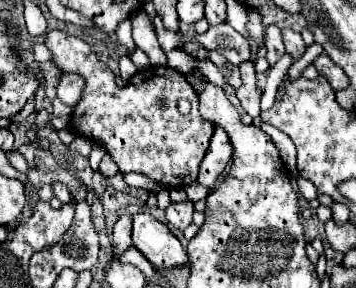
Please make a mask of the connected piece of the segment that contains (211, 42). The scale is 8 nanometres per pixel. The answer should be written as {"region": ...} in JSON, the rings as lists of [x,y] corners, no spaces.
{"region":[[[227,22],[219,26],[209,26],[205,34],[197,36],[197,42],[201,42],[209,52],[215,50],[223,54],[231,64],[239,64],[251,58],[247,40],[239,32],[235,32]]]}

